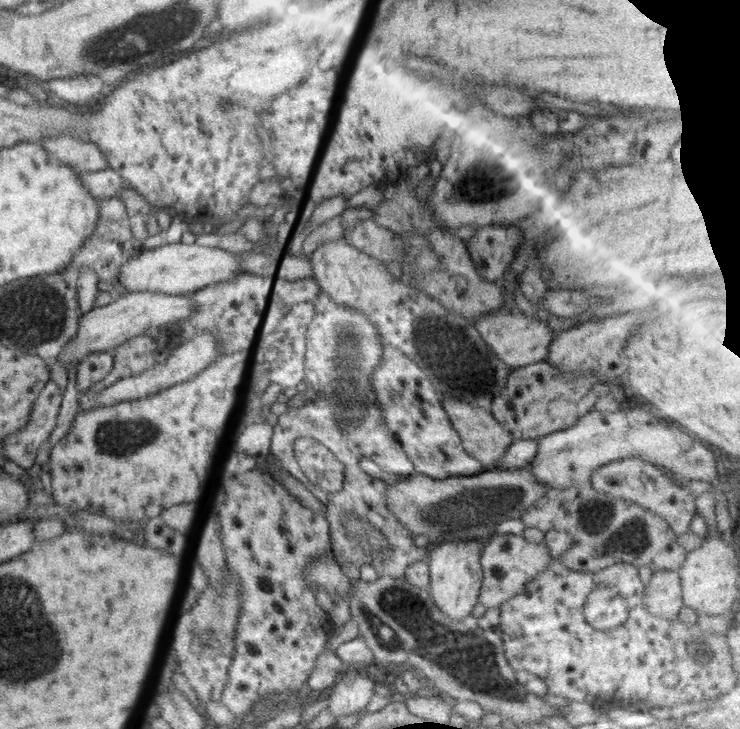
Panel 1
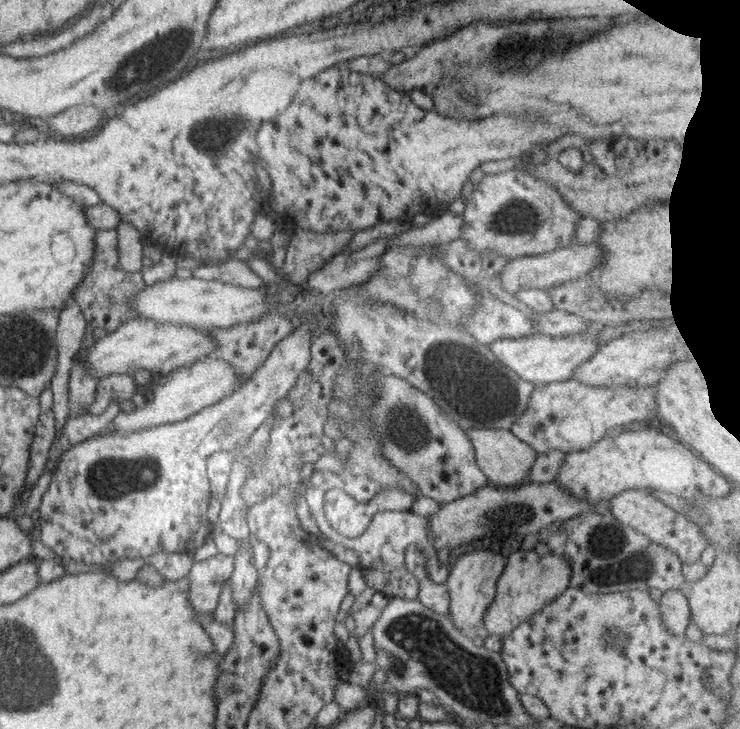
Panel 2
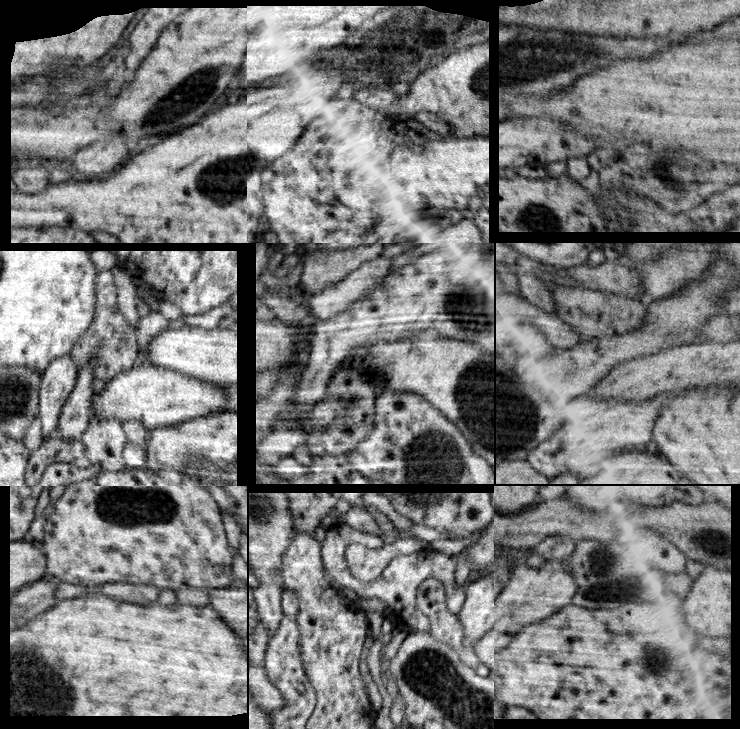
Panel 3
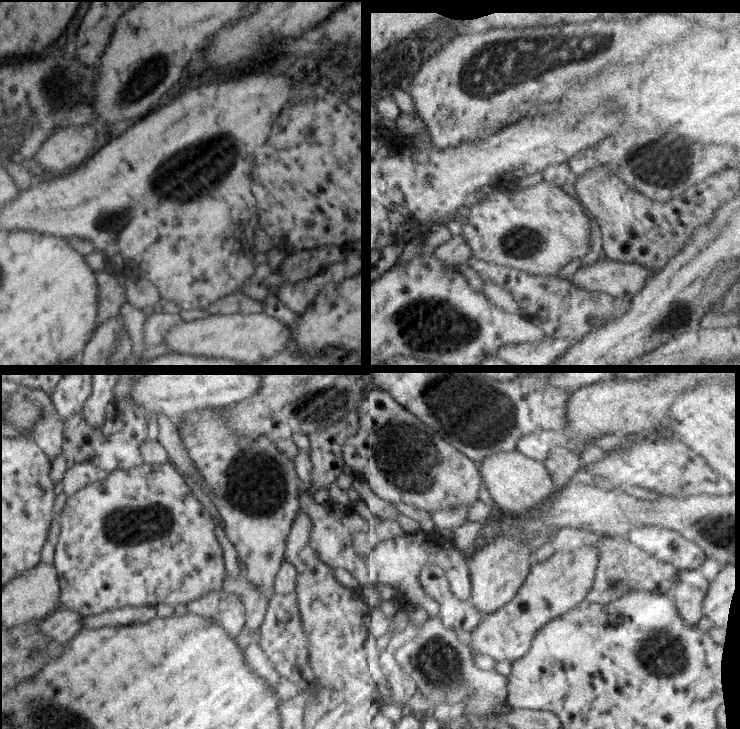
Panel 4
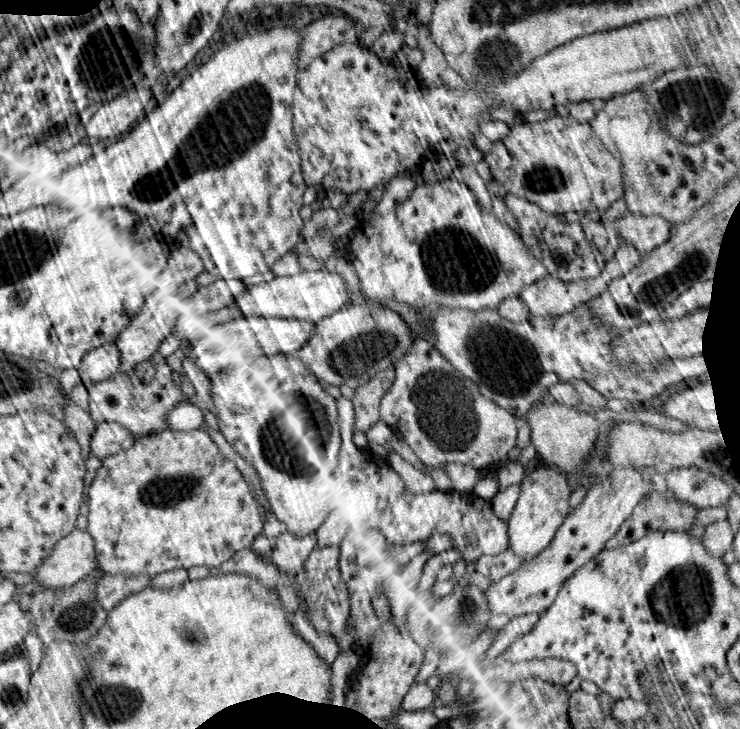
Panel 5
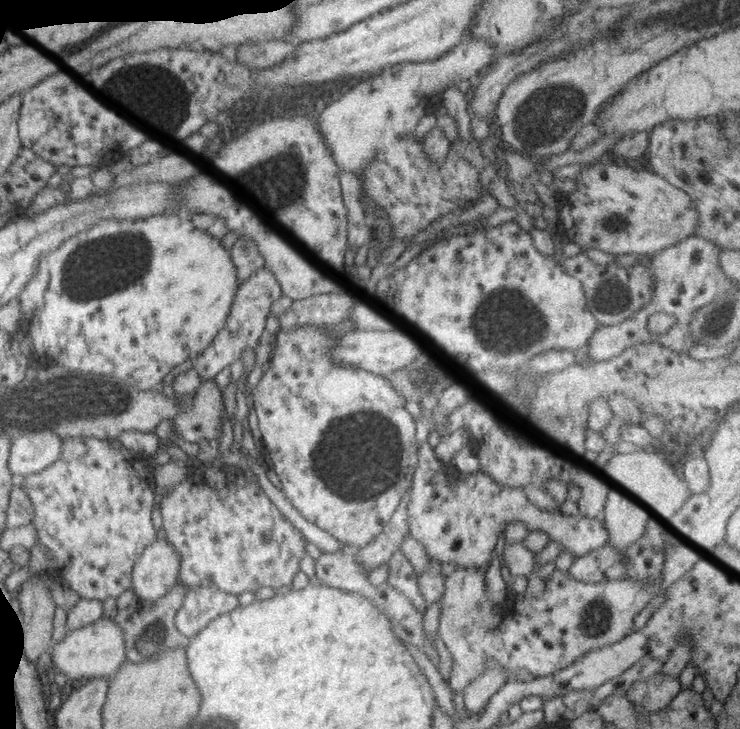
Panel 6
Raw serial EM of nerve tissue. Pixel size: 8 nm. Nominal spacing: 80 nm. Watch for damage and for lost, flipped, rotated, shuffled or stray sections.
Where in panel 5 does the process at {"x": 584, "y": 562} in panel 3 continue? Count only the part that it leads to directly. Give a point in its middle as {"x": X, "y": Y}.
{"x": 652, "y": 514}

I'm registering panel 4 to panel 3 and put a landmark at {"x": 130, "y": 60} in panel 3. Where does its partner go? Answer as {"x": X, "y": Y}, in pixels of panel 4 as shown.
{"x": 75, "y": 55}

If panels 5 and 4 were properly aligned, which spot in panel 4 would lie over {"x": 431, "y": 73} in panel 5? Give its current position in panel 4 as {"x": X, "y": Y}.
{"x": 420, "y": 145}

